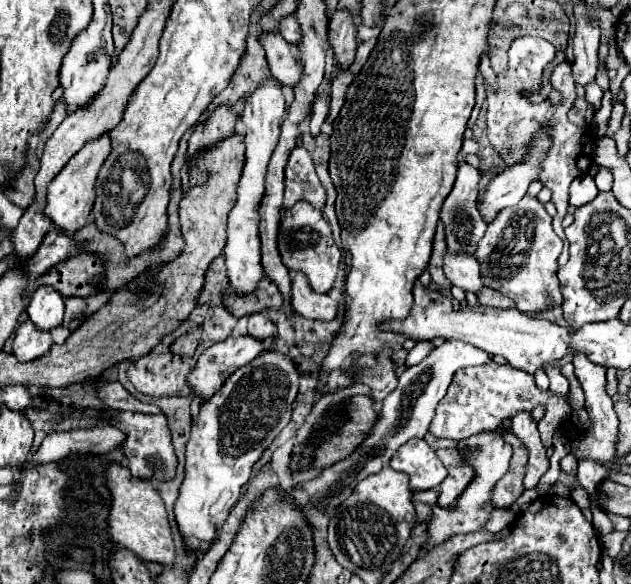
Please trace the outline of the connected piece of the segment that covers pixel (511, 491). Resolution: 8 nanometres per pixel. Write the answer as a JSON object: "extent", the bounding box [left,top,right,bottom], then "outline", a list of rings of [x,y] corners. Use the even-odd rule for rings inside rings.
{"extent":[492,430,528,508],"outline":[[[512,430],[504,436],[504,442],[512,446],[512,460],[510,460],[508,474],[504,474],[504,478],[500,478],[500,482],[496,482],[496,486],[492,488],[494,508],[510,508],[516,502],[516,498],[524,492],[524,466],[528,460],[528,450],[512,434]]]}

